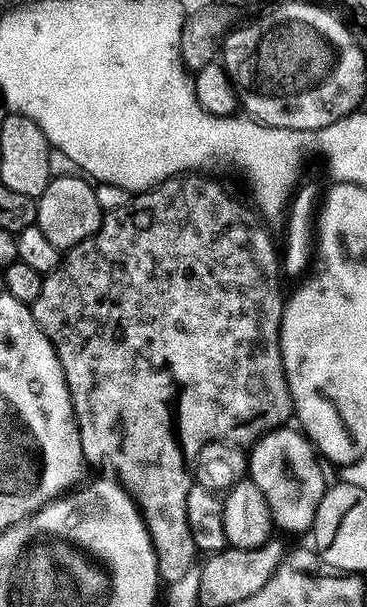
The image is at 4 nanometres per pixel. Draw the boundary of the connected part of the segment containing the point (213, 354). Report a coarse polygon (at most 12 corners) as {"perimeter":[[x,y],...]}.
{"perimeter":[[202,173],[32,304],[169,585],[194,462],[289,424],[280,255]]}

